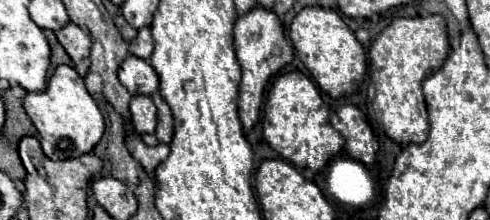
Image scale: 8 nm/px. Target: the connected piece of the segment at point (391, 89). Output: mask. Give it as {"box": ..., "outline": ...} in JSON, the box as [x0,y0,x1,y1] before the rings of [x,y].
{"box":[368,16,448,144],"outline":[[[414,16],[392,20],[372,42],[370,50],[368,113],[379,122],[388,138],[398,144],[420,144],[428,138],[428,112],[422,82],[436,72],[448,56],[446,20],[442,16]]]}

